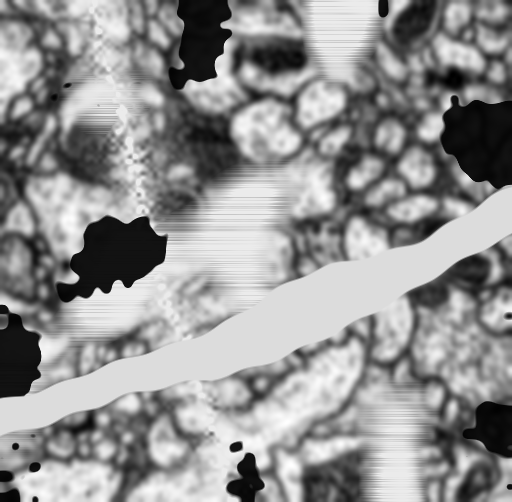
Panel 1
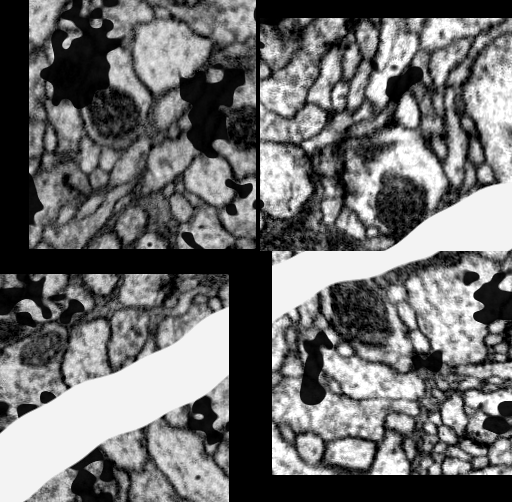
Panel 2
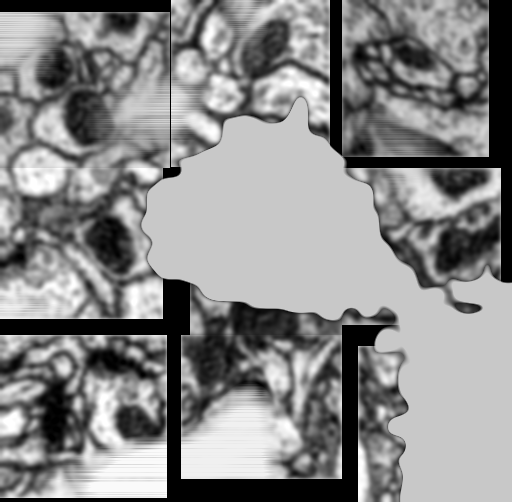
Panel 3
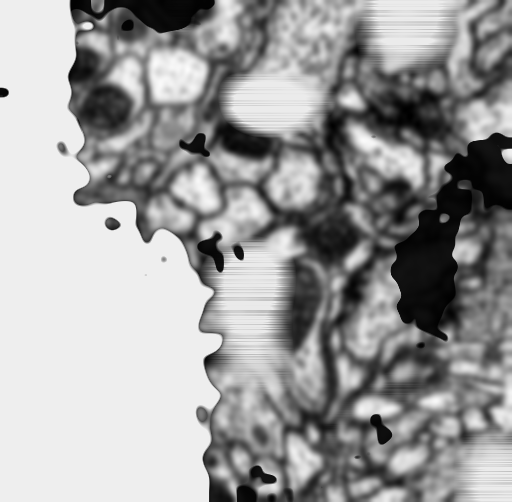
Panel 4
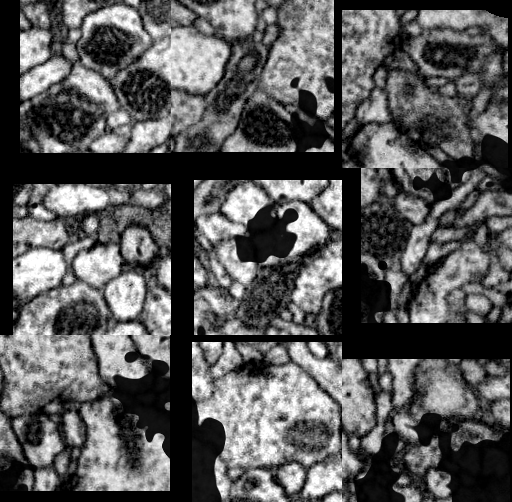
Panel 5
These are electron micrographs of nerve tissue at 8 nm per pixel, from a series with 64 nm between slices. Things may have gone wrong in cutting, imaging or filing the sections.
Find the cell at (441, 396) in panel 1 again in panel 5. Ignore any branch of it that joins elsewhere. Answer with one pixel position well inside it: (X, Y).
(74, 434)

